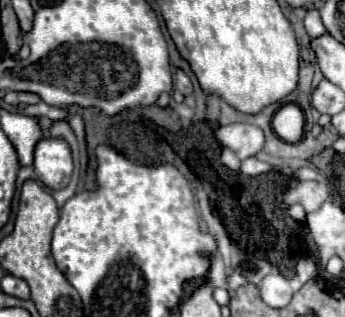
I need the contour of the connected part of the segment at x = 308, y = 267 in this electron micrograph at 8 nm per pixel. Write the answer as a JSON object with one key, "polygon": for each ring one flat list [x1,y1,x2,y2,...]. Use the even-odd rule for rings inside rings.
{"polygon":[[305,257,305,259,301,259,297,263,297,275,299,275,299,279,303,283,309,281,309,279,313,279,313,277,317,277,317,267,315,267,313,257]]}

